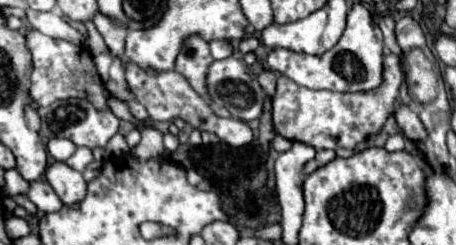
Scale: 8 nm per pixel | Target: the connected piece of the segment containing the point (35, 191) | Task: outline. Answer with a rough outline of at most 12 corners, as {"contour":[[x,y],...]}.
{"contour":[[32,181],[28,199],[40,213],[54,213],[62,201],[48,181]]}

